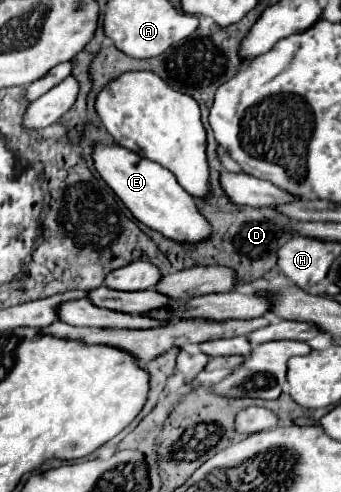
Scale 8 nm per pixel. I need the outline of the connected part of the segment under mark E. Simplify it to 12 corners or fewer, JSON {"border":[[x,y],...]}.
{"border":[[97,145],[99,175],[137,221],[177,243],[211,239],[169,169]]}

